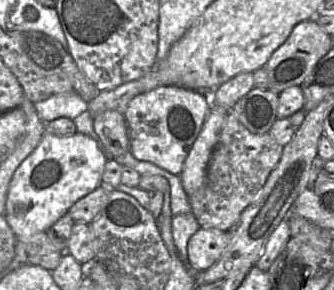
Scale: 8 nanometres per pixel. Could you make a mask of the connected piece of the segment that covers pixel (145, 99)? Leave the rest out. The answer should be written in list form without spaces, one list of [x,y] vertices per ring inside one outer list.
[[[159,86],[137,95],[129,102],[124,113],[129,152],[137,160],[150,162],[179,176],[211,107],[210,97],[204,92],[176,86]]]

